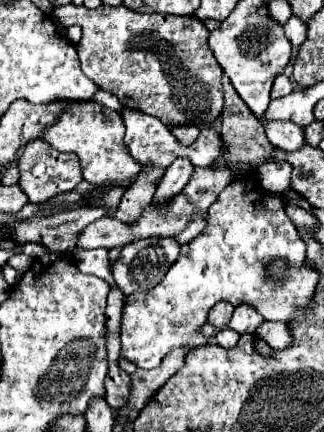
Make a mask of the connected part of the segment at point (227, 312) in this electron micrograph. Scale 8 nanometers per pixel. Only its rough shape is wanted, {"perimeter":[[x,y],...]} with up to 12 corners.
{"perimeter":[[217,306],[209,312],[209,324],[223,330],[231,320],[233,306]]}

